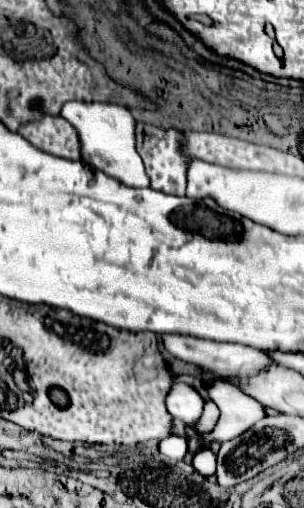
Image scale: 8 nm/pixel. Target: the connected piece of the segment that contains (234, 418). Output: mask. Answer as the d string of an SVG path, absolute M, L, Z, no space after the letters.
M224 382L212 384L208 388L212 392L212 400L220 408L220 418L212 432L200 434L202 442L226 442L240 434L244 434L256 420L262 420L266 416L266 410L258 400L252 400L252 396L240 392L236 386L228 386Z

